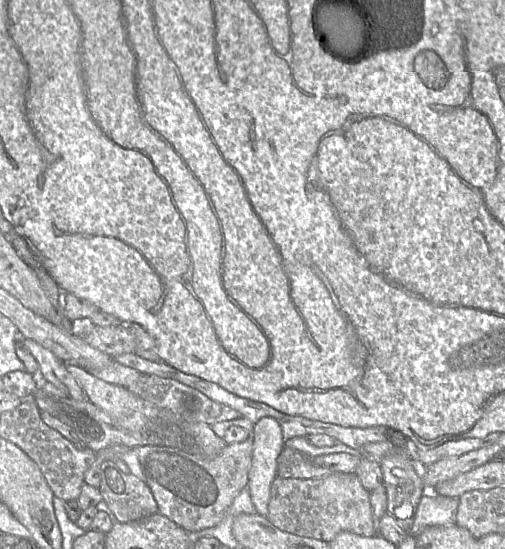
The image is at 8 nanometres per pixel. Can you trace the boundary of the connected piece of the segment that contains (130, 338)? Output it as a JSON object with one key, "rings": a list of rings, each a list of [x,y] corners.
{"rings":[[[127,325],[93,327],[85,340],[94,348],[116,357],[125,353],[135,353],[136,340]]]}

